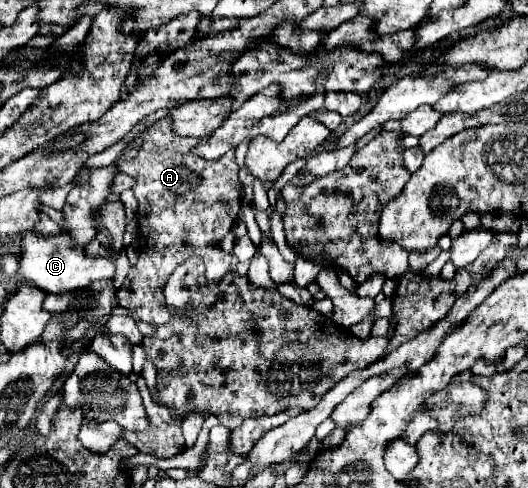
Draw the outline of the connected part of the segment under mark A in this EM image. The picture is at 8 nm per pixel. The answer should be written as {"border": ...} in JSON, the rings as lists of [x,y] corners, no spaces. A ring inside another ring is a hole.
{"border":[[[161,118],[155,124],[151,124],[143,132],[143,146],[137,152],[135,158],[121,158],[119,160],[119,172],[129,174],[137,180],[133,192],[139,200],[139,210],[137,210],[137,236],[139,236],[139,260],[137,264],[129,270],[123,286],[117,292],[119,306],[129,308],[137,320],[151,322],[151,324],[165,324],[171,320],[171,314],[165,306],[165,296],[163,296],[163,286],[173,274],[173,270],[189,256],[201,256],[205,265],[206,278],[217,280],[230,272],[233,264],[233,256],[217,248],[217,242],[233,228],[239,208],[241,208],[241,184],[237,178],[239,166],[235,162],[235,148],[229,150],[223,158],[219,160],[205,160],[197,154],[193,154],[193,146],[197,146],[201,138],[181,138],[171,130],[171,118]]]}

